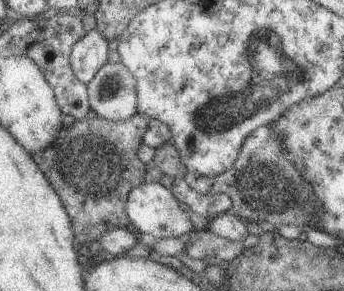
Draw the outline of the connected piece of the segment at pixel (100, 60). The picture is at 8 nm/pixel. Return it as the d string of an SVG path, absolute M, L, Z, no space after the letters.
M97 28L87 31L74 43L69 55L69 64L75 78L87 84L94 77L98 68L107 61L108 51L107 39Z

